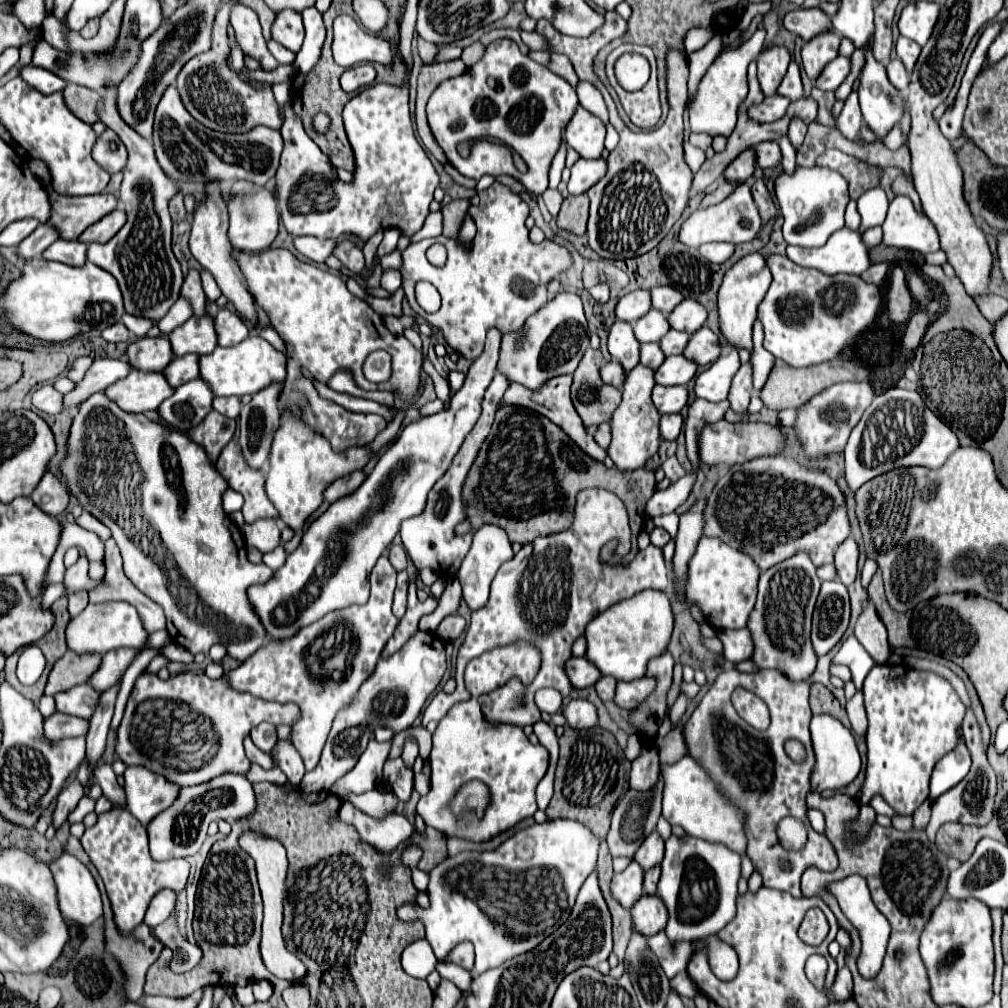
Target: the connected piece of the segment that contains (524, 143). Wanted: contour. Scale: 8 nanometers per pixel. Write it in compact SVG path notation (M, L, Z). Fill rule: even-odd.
M497 39L487 49L479 63L469 67L463 75L445 80L431 95L426 112L429 115L431 131L437 143L443 147L445 155L457 151L457 145L463 141L481 141L495 139L511 147L527 163L529 171L521 175L521 183L529 193L543 193L549 185L549 167L561 145L561 129L573 117L575 107L579 105L575 89L559 75L551 73L547 67L535 63L519 51L511 39Z

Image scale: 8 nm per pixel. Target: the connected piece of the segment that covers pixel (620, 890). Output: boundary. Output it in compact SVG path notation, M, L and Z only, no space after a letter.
M631 861L623 873L615 873L611 881L613 897L625 907L631 909L633 903L643 895L643 875L645 871L637 861Z

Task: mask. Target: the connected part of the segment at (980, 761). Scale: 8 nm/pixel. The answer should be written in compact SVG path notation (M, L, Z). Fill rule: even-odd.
M973 709L967 711L965 715L965 723L963 723L963 735L965 735L965 743L971 751L971 759L973 759L973 765L971 765L971 771L967 773L967 777L955 785L953 789L949 789L947 793L943 793L941 797L937 797L933 801L933 815L931 815L931 821L927 825L927 835L929 839L935 839L935 833L937 829L943 825L943 823L949 823L949 821L957 821L957 823L963 823L963 825L977 825L977 827L983 827L987 825L993 817L995 817L995 795L997 795L997 777L995 777L995 771L991 769L989 761L987 761L987 747L981 743L981 729L979 729L979 723L975 719L975 713Z

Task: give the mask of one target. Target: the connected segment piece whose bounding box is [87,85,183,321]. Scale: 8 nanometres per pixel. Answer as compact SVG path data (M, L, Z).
M105 85L99 89L101 101L97 103L97 117L107 127L117 131L121 141L129 151L129 161L123 169L123 183L121 183L121 205L127 211L127 223L119 231L117 237L99 245L89 244L87 259L95 265L113 273L119 281L125 311L139 317L149 317L159 321L171 309L171 305L179 297L179 289L183 285L181 265L177 263L171 251L171 217L167 203L177 193L177 183L163 173L157 163L153 145L147 139L141 139L133 127L129 127L117 109L117 87Z

